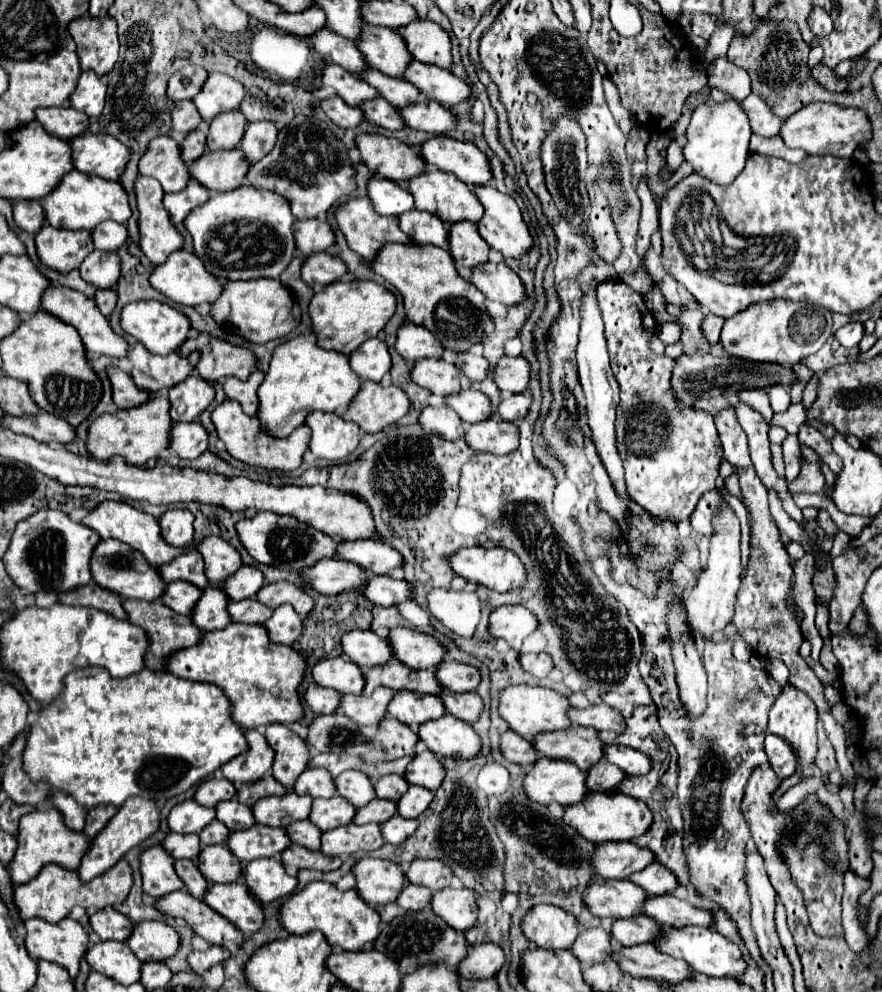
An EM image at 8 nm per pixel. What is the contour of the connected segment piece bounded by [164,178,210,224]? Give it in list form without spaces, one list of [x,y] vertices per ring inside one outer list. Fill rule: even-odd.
[[[190,178],[188,186],[182,192],[176,194],[166,194],[164,196],[164,208],[170,214],[170,220],[174,224],[182,224],[184,218],[198,206],[202,206],[204,202],[208,202],[210,198],[210,190],[204,188],[202,184],[198,184],[194,178]]]

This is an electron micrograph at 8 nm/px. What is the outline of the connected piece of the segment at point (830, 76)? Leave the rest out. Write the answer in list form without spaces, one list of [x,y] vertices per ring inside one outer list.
[[[816,64],[816,66],[812,68],[812,76],[814,76],[824,88],[828,88],[828,90],[832,90],[832,92],[844,92],[844,90],[848,90],[848,84],[850,84],[848,78],[838,78],[838,76],[834,74],[834,70],[828,68],[826,64]]]

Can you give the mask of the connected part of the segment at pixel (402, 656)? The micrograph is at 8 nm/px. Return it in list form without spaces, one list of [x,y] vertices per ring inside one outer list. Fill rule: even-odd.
[[[392,628],[388,642],[394,650],[394,656],[402,664],[408,664],[408,668],[416,670],[436,668],[436,664],[444,662],[444,654],[448,652],[434,636],[410,628]]]

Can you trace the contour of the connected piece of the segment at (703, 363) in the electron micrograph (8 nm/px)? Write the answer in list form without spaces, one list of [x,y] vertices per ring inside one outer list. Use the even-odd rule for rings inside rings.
[[[682,354],[676,360],[676,372],[672,374],[672,382],[676,382],[676,396],[680,396],[682,402],[694,404],[698,396],[718,396],[718,394],[728,394],[728,392],[742,392],[750,388],[772,388],[782,384],[784,388],[790,388],[790,366],[780,366],[772,362],[748,362],[748,360],[738,360],[734,356],[686,356]]]

